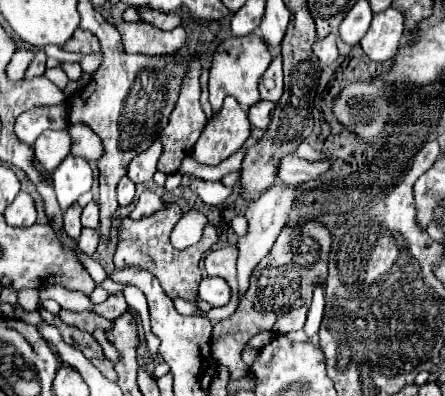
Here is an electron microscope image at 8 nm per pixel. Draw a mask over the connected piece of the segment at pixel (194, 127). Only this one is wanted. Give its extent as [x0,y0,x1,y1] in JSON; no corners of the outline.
[158,60,206,174]

